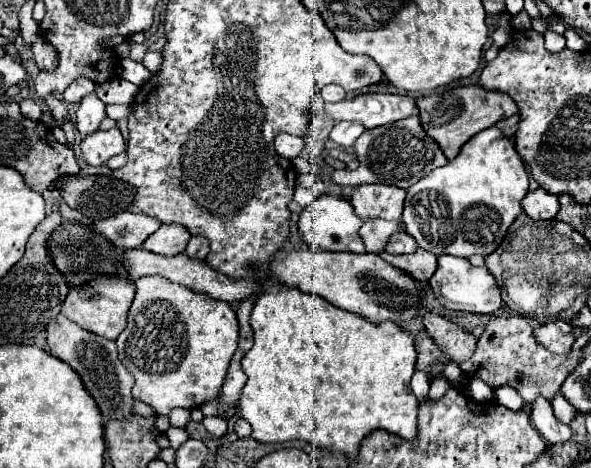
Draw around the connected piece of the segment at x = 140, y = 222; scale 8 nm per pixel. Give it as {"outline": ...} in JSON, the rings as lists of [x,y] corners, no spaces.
{"outline":[[[120,212],[106,220],[100,220],[94,230],[106,240],[114,242],[114,246],[128,250],[140,246],[158,228],[160,222],[156,218],[138,212]]]}

